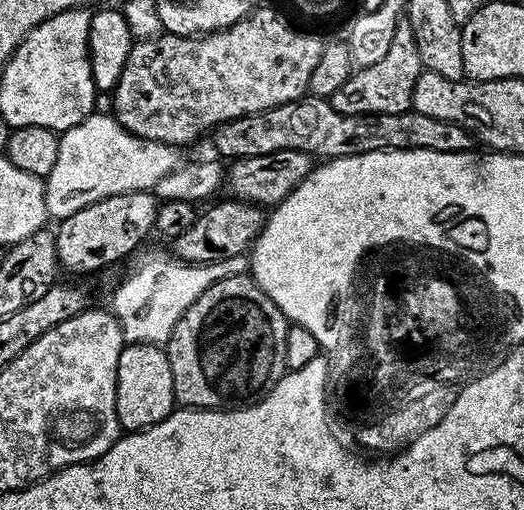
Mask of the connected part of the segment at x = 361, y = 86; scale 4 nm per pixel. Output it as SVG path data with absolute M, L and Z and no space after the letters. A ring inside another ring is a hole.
M401 21L394 29L394 41L390 41L386 57L382 57L382 61L374 61L374 65L369 67L353 70L343 85L330 96L330 101L338 113L406 113L412 110L414 84L423 71L422 56L414 42L414 29L410 29L407 21Z

